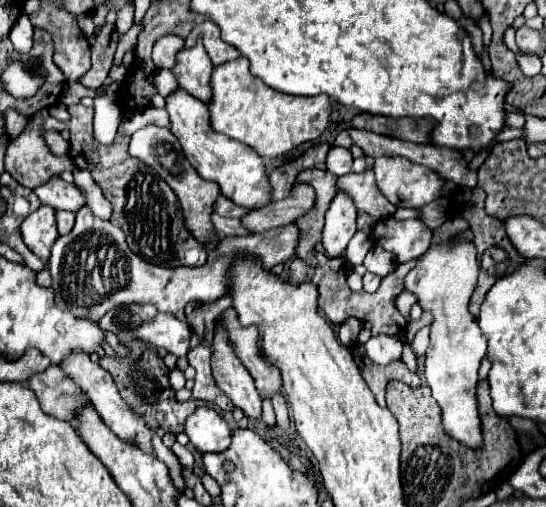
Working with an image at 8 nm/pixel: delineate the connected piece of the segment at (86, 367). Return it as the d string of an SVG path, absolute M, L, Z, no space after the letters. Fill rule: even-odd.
M76 350L76 352L68 354L58 366L82 388L82 392L88 396L88 400L92 402L92 406L96 408L96 412L102 416L104 424L106 424L114 434L118 434L118 436L120 436L122 440L126 440L126 442L138 444L144 452L154 454L152 444L150 444L150 438L152 438L150 428L144 424L144 420L142 420L140 416L136 416L136 414L122 402L122 398L120 398L120 394L118 394L118 388L116 388L116 384L114 384L114 380L112 380L112 376L110 376L104 368L100 368L98 362L92 362L92 358L90 358L88 354Z

